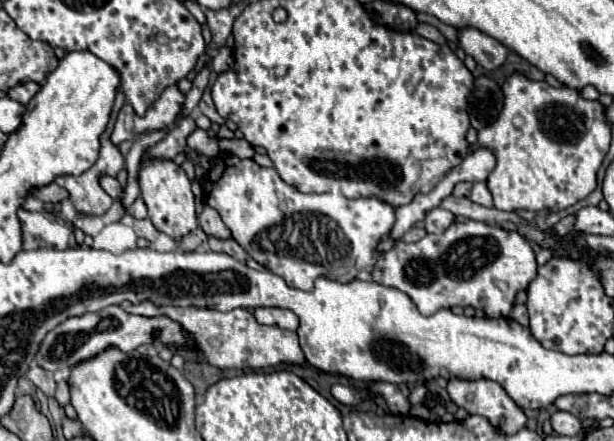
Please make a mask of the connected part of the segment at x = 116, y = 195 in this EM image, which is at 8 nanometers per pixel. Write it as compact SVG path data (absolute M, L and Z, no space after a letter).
M101 177L101 187L113 197L113 201L119 201L123 197L123 187L115 177Z

